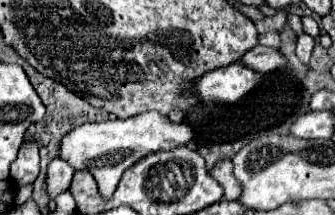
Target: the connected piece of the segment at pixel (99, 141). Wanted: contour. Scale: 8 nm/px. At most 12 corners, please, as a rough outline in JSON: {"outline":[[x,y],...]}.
{"outline":[[159,112],[85,122],[59,158],[111,196],[143,156],[193,140]]}

